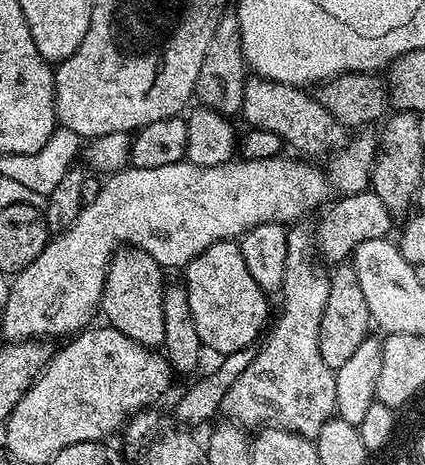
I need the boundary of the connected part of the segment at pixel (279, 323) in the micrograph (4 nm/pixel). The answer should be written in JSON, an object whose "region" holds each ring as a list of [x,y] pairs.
{"region":[[[311,227],[288,228],[286,274],[284,275],[284,313],[275,320],[266,339],[258,348],[258,369],[242,370],[242,375],[230,390],[222,405],[225,417],[248,430],[261,426],[275,426],[300,436],[314,438],[336,411],[336,373],[322,362],[322,350],[318,350],[318,330],[322,326],[322,314],[326,310],[326,298],[330,298],[329,273],[312,265],[314,260],[314,232]]]}

